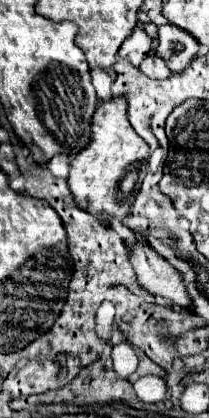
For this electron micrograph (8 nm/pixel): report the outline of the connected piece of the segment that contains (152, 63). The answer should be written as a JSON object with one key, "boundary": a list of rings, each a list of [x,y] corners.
{"boundary":[[[150,54],[142,64],[140,64],[140,70],[144,76],[148,78],[154,78],[154,80],[162,80],[162,78],[168,78],[170,76],[170,70],[166,68],[166,62],[162,58],[158,58],[156,54]]]}

